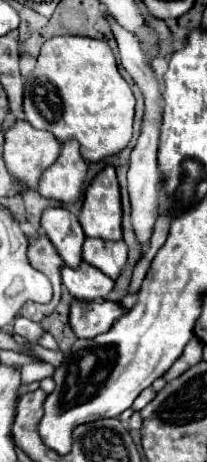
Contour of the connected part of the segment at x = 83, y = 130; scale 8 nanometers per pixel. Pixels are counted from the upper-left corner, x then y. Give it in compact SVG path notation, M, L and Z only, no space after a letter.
M55 36L41 46L37 66L25 82L23 112L31 126L49 130L59 142L75 138L89 162L121 152L131 140L135 96L119 74L107 42L85 36Z

